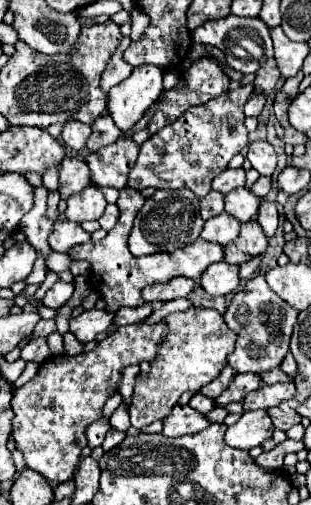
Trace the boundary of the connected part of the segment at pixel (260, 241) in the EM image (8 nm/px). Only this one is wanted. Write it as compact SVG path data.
M256 220L246 222L246 224L242 224L240 236L232 244L224 246L224 262L228 262L228 264L248 262L254 256L264 254L266 246L268 246L268 242L266 242L266 236L264 236L260 224Z

